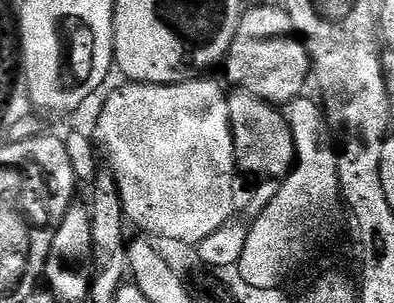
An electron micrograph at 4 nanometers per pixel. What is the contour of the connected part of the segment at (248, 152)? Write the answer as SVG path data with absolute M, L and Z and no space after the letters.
M233 92L229 97L229 119L234 133L234 155L237 170L248 177L250 195L244 207L255 216L267 207L279 192L294 165L295 141L285 114L273 104L246 92Z

